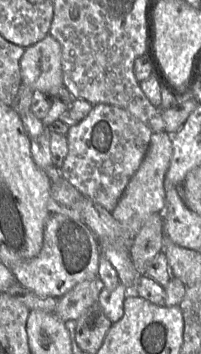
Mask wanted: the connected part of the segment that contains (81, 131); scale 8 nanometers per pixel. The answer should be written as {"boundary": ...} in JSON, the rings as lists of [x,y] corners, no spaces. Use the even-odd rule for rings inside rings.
{"boundary":[[[96,104],[88,116],[67,133],[68,154],[61,175],[81,194],[112,212],[149,148],[152,130],[126,110]]]}

